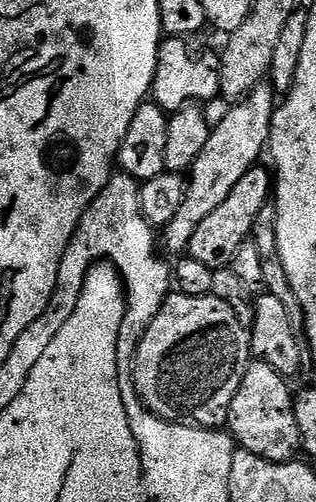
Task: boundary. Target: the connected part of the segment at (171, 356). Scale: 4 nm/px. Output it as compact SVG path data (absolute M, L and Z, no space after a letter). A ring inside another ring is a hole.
M172 293L164 300L163 305L158 309L158 313L144 331L140 344L136 346L136 358L132 365L132 379L136 382L136 393L139 395L141 403L148 410L153 411L159 419L164 419L168 423L186 423L193 427L220 429L228 422L228 410L234 401L234 393L238 393L238 385L242 385L242 377L253 359L252 337L249 328L244 327L242 321L238 321L238 317L234 317L234 309L230 309L230 305L226 305L226 301L222 301L214 294L190 297L189 295Z

